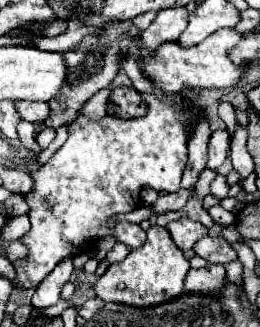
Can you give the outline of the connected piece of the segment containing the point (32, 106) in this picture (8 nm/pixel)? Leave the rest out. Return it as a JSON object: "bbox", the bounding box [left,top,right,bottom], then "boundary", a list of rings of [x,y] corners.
{"bbox":[16,100,50,126],"boundary":[[[18,100],[16,102],[16,110],[18,110],[22,120],[28,120],[28,122],[32,122],[36,126],[42,126],[46,116],[48,116],[48,112],[50,112],[46,102],[44,104],[36,104],[36,102],[28,102],[28,100]]]}

